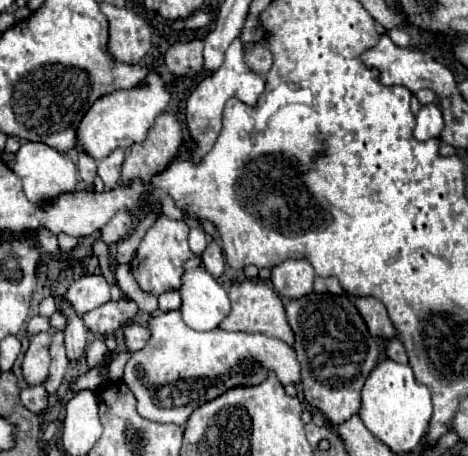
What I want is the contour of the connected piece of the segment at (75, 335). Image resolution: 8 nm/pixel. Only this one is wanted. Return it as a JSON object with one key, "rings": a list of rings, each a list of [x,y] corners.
{"rings":[[[61,303],[61,313],[67,317],[67,329],[65,329],[65,349],[67,349],[67,359],[71,363],[77,363],[79,359],[85,357],[85,345],[87,345],[87,329],[81,321],[81,317],[67,307],[67,303]]]}

